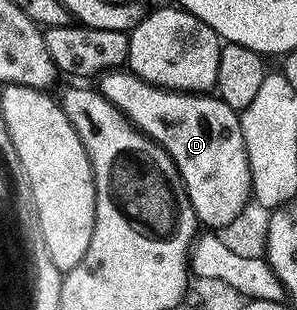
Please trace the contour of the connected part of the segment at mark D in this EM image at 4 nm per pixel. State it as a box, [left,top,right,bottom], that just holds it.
[98,70,252,230]

